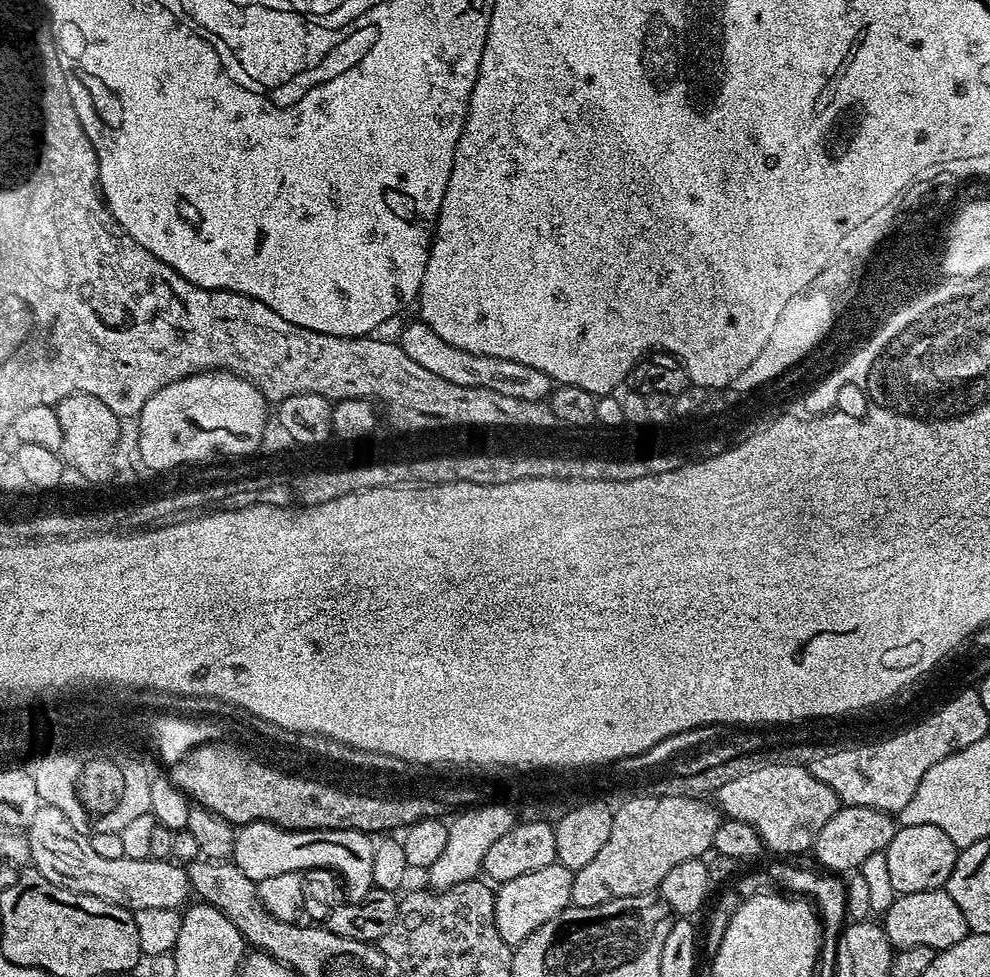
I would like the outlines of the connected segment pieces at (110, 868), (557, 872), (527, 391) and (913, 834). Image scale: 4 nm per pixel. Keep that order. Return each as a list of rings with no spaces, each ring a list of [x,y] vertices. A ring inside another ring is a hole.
[[[41,803],[38,814],[34,814],[34,822],[28,824],[26,835],[28,852],[32,855],[31,867],[63,888],[102,898],[102,902],[114,902],[114,906],[122,906],[133,913],[155,908],[179,909],[180,903],[190,896],[188,874],[179,863],[168,858],[102,858],[90,846],[88,836],[79,832],[62,810],[49,804]]]
[[[559,862],[550,866],[542,866],[542,870],[534,870],[530,874],[518,874],[518,878],[503,881],[495,889],[496,905],[494,918],[498,926],[498,934],[509,946],[520,944],[538,926],[546,926],[550,918],[562,914],[572,904],[572,878],[573,872]]]
[[[413,320],[413,324],[401,330],[398,343],[406,358],[430,370],[430,374],[438,374],[438,378],[446,378],[446,382],[454,382],[454,386],[498,390],[498,394],[510,394],[510,398],[547,401],[552,395],[554,381],[542,374],[542,370],[534,370],[534,366],[522,366],[522,362],[510,362],[510,358],[490,358],[482,354],[470,354],[470,350],[458,350],[458,346],[442,342],[442,338],[438,338],[438,334],[434,334],[434,330],[430,330],[423,320]]]
[[[900,826],[894,838],[883,851],[890,883],[901,896],[918,894],[922,890],[943,889],[956,865],[958,849],[950,837],[938,826]]]

